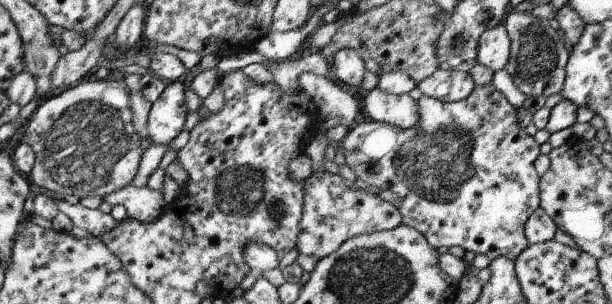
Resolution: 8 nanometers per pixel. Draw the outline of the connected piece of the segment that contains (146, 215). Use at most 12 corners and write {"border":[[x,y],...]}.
{"border":[[128,185],[103,199],[123,205],[128,218],[158,220],[162,192]]}

